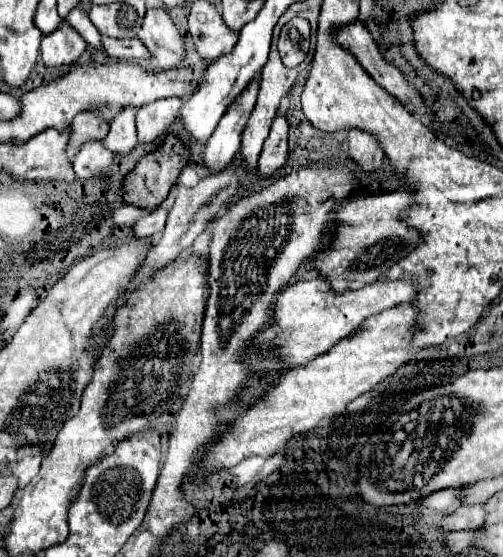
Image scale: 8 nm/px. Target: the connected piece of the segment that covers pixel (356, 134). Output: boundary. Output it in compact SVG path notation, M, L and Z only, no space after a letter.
M351 128L347 144L349 144L349 158L355 160L365 172L375 172L383 166L383 150L377 138L373 138L373 134Z

